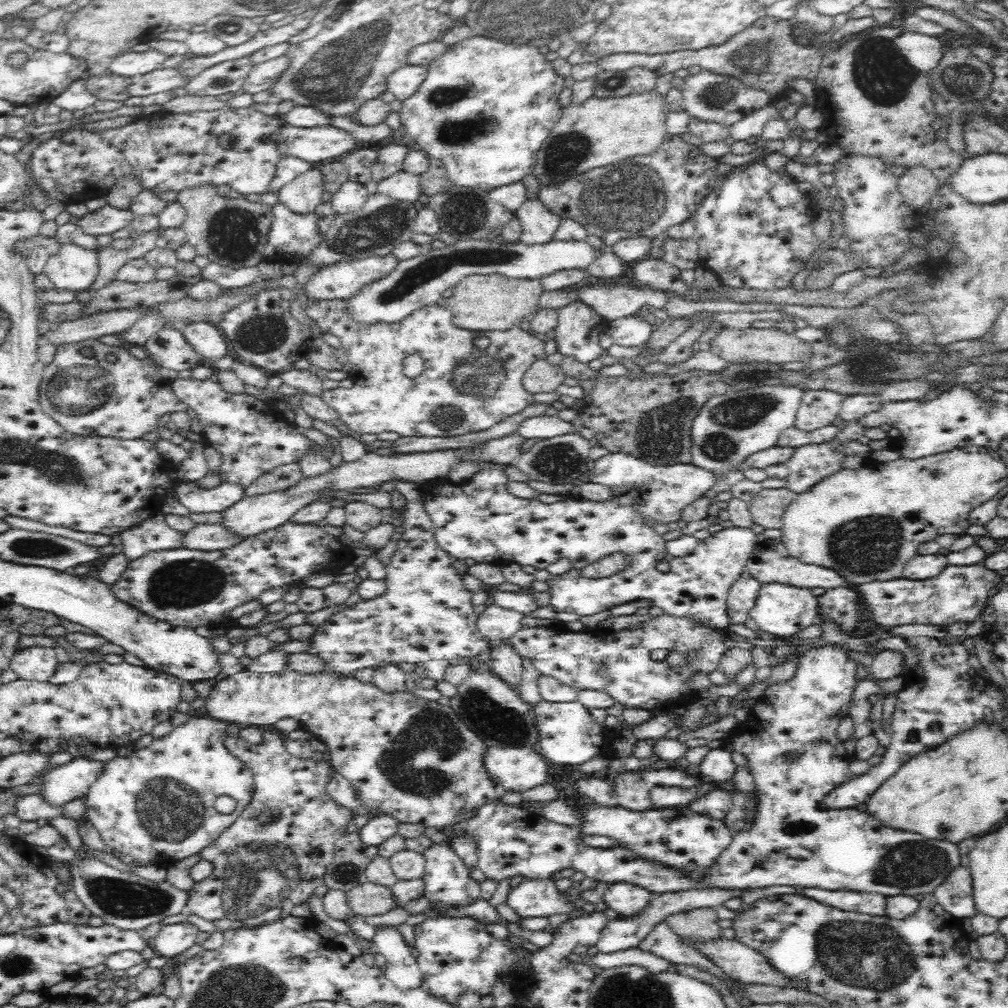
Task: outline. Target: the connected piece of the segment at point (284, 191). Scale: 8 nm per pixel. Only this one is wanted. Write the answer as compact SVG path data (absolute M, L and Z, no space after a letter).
M315 166L277 190L278 202L296 214L314 213L322 198L322 173Z

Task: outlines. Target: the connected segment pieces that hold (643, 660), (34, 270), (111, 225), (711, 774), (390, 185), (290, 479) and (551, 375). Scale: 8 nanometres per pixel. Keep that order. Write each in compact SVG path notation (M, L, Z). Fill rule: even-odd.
M664 613L661 616L654 617L649 620L644 629L624 629L613 633L613 637L606 639L598 638L591 634L590 631L570 631L560 627L534 627L521 626L520 630L516 630L508 642L513 646L515 651L523 658L532 661L536 670L541 675L551 676L558 679L561 683L567 684L577 691L581 690L599 690L607 692L616 702L620 702L622 706L628 708L646 708L652 711L656 704L673 696L675 702L689 705L692 691L684 685L688 680L688 676L692 676L694 672L703 672L708 674L712 670L716 670L720 656L728 650L728 646L724 643L726 637L718 634L718 632L695 625L691 619L673 617ZM666 649L667 654L664 661L652 659L650 652L652 650ZM604 652L610 654L606 664L598 664L596 662L596 654Z
M36 234L33 238L24 238L22 241L16 242L17 254L23 256L29 272L34 276L43 274L48 260L60 248L62 248L62 244L58 243L55 237L49 238L40 234Z
M104 205L101 208L85 214L77 223L80 228L93 237L98 234L112 234L116 230L126 228L134 220L134 214L130 208L119 209L112 205Z
M718 747L708 752L708 756L702 760L698 772L704 776L704 780L728 783L736 776L738 766L732 759L732 753L730 754L723 747Z
M402 170L377 182L377 192L388 195L394 201L418 204L418 197L421 194L420 177Z
M298 463L282 465L263 474L250 486L247 486L245 488L245 494L256 496L274 491L285 491L297 485L302 479L300 465Z
M544 359L530 366L524 374L522 385L532 396L538 393L556 393L566 377L560 365L551 365Z

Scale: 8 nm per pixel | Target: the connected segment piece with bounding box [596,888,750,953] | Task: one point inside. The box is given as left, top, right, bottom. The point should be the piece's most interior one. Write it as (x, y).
(623, 933)

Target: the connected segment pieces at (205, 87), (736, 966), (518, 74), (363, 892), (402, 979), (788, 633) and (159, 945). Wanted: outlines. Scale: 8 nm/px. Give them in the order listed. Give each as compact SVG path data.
M243 56L220 62L189 80L186 90L194 96L220 96L236 93L243 88L243 83L254 64L250 56Z
M681 938L680 941L688 947L692 947L694 951L708 957L708 960L712 961L716 966L719 966L730 979L739 981L740 983L753 985L772 985L777 987L786 987L790 984L790 979L780 975L776 972L776 969L766 961L766 957L763 954L756 952L756 950L738 942L736 939L720 938Z
M469 35L453 46L448 46L443 54L427 64L424 80L420 82L418 90L412 96L400 102L401 108L397 112L400 126L403 126L404 132L422 148L426 156L441 160L445 164L448 178L453 185L489 192L499 186L520 182L525 176L532 175L538 150L540 150L550 131L562 116L563 108L558 103L558 96L564 88L564 79L556 73L554 67L552 67L552 61L546 60L543 50L526 44L518 44L518 42L504 43L478 35Z
M364 881L364 884L345 892L351 915L359 917L386 914L394 908L391 889Z
M396 926L376 927L372 941L377 952L387 960L384 973L388 980L391 980L400 990L410 990L416 986L422 986L427 990L426 983L422 981L420 975L417 958L412 955L411 948Z
M770 582L759 588L758 598L749 616L755 620L760 630L772 634L775 640L789 642L800 630L815 624L818 606L817 598L812 595L810 589Z
M189 920L186 923L162 925L160 933L154 937L154 944L162 956L176 956L196 944L201 930Z

